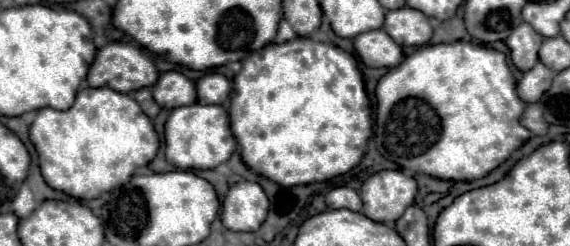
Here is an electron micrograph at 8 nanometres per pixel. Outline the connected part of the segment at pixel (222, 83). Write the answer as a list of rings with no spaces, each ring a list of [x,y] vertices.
[[[206,73],[196,81],[196,93],[202,105],[222,105],[230,97],[230,81],[220,73]]]

